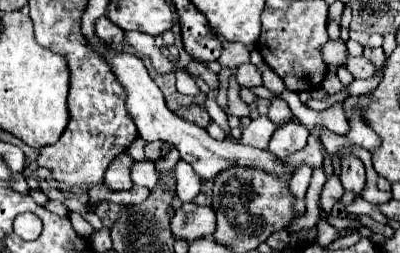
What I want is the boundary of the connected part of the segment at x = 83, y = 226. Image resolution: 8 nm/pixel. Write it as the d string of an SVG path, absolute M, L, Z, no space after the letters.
M70 213L70 221L72 221L74 229L76 229L82 237L90 237L90 235L94 233L92 225L90 225L90 223L80 215L80 213Z

